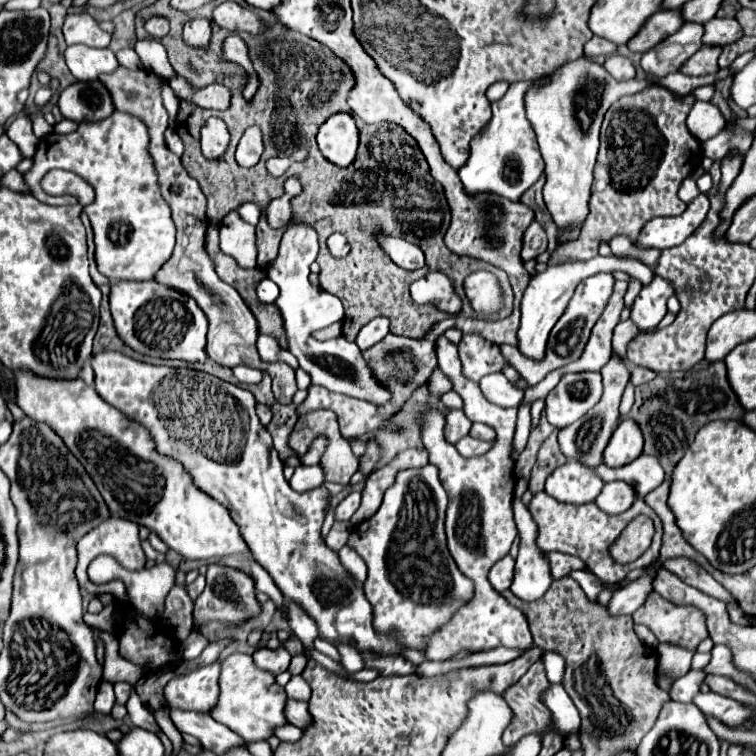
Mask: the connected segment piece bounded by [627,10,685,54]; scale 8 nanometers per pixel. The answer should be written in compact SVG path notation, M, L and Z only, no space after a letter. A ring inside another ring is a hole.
M661 10L647 20L647 24L639 30L637 36L631 38L627 44L631 52L647 52L663 42L667 36L675 34L685 24L681 10Z

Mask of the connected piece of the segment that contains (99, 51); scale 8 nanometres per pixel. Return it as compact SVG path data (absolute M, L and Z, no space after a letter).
M83 44L69 46L65 50L65 60L77 80L95 80L99 74L113 72L119 66L115 52L109 48L91 48Z

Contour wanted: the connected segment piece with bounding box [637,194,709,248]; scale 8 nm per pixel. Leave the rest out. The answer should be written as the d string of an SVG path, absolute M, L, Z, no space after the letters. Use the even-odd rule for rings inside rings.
M699 194L687 204L687 210L681 216L649 220L641 230L637 246L653 246L653 248L677 246L699 228L707 212L709 212L709 200L705 194Z

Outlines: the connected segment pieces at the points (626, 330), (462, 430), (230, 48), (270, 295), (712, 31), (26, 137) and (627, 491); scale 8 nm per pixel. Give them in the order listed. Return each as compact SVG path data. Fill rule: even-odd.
M623 320L613 330L613 354L625 360L627 344L639 334L639 328L631 320Z
M451 408L447 412L447 426L445 426L445 438L455 444L457 440L461 440L463 436L467 436L471 430L471 420L465 416L463 410L459 408Z
M231 34L225 38L223 44L223 60L231 64L239 64L243 68L251 68L251 58L249 58L249 46L239 34Z
M265 278L263 282L259 282L259 286L256 288L256 294L261 302L271 304L277 300L279 288L275 284L271 284L269 278Z
M713 18L705 24L703 44L733 44L743 36L743 30L735 18Z
M17 116L11 126L7 128L7 136L19 146L21 154L27 158L33 158L37 148L37 136L33 134L31 120L27 116Z
M607 482L601 490L601 494L595 498L597 506L607 514L625 512L633 506L635 500L637 500L635 488L631 488L631 484L623 484L623 482Z

